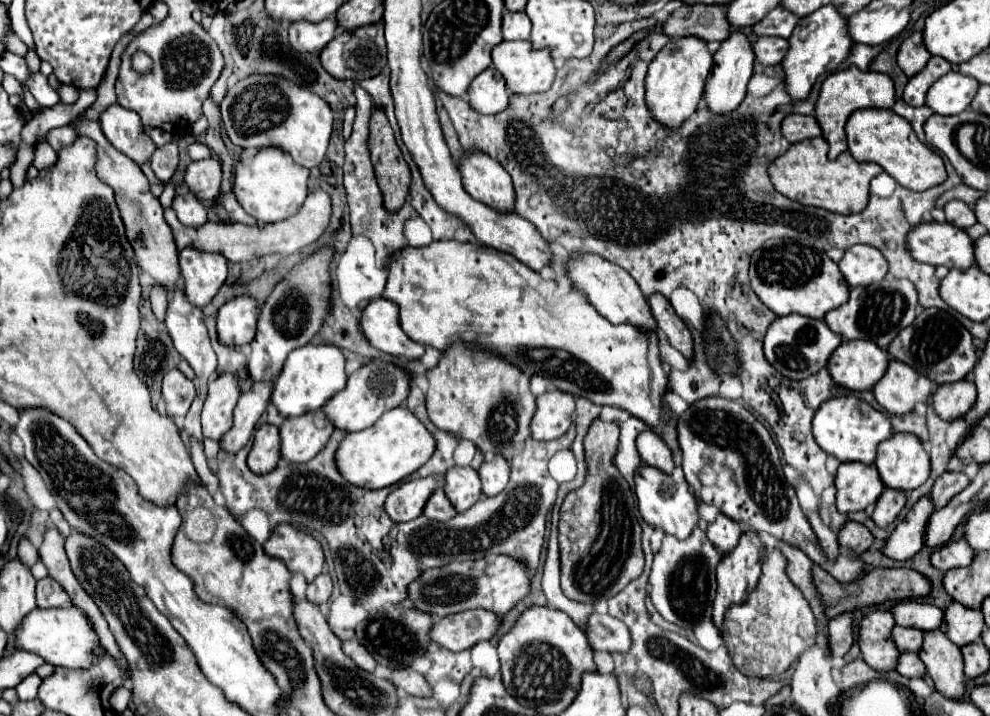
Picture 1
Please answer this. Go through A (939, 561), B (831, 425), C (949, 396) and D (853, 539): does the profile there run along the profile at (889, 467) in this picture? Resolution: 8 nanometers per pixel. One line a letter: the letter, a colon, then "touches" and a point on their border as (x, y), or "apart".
A: apart
B: touches (878, 446)
C: apart
D: apart

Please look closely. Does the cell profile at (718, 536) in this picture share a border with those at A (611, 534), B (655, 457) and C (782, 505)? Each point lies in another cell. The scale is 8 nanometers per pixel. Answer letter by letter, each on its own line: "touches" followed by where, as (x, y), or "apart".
A: apart
B: apart
C: touches (733, 519)

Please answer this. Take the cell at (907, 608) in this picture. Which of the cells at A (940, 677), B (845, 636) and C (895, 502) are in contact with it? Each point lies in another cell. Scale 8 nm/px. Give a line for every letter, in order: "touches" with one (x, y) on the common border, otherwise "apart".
A: touches (932, 630)
B: apart
C: apart

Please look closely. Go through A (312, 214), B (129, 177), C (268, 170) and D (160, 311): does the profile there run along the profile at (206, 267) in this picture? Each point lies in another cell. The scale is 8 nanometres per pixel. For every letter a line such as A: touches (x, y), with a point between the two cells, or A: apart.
A: touches (207, 250)
B: touches (180, 269)
C: apart
D: apart

